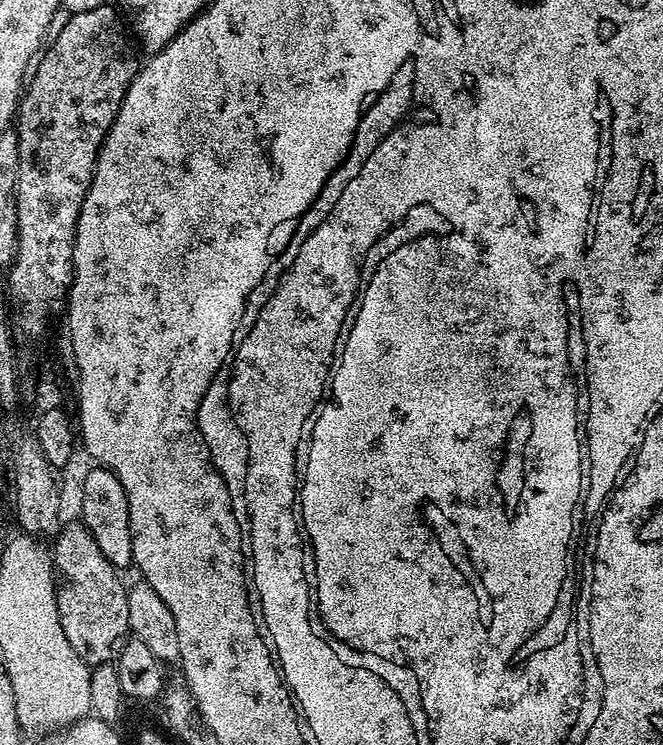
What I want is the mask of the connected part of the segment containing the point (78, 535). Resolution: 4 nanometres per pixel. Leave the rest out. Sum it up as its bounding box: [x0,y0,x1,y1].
[54,523,130,666]

